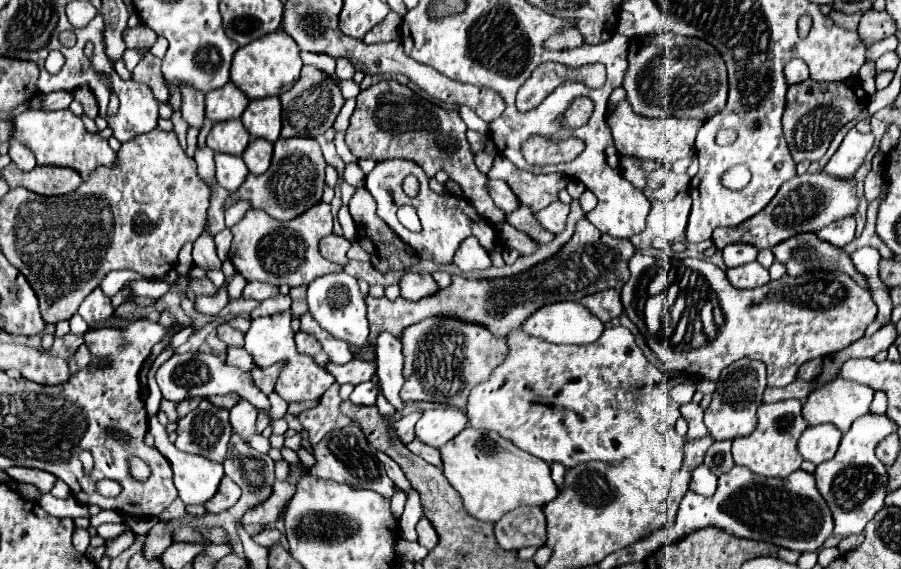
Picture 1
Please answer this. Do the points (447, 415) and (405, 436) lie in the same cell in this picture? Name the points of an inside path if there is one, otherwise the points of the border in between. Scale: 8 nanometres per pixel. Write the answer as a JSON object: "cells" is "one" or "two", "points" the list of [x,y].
{"cells":"two","points":[[416,438],[415,425],[416,422],[418,422],[418,420],[422,417],[422,413]]}

